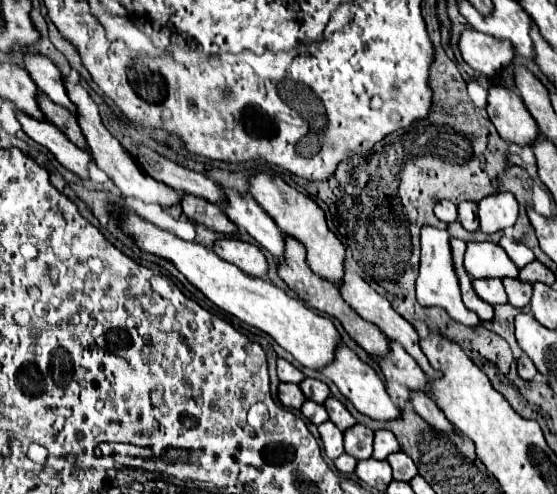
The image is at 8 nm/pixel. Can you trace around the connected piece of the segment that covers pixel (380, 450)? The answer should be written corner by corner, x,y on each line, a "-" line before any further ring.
378,430
374,436
374,454
372,458
376,460
386,460
392,452
398,452
400,444
396,442
396,436
388,430

